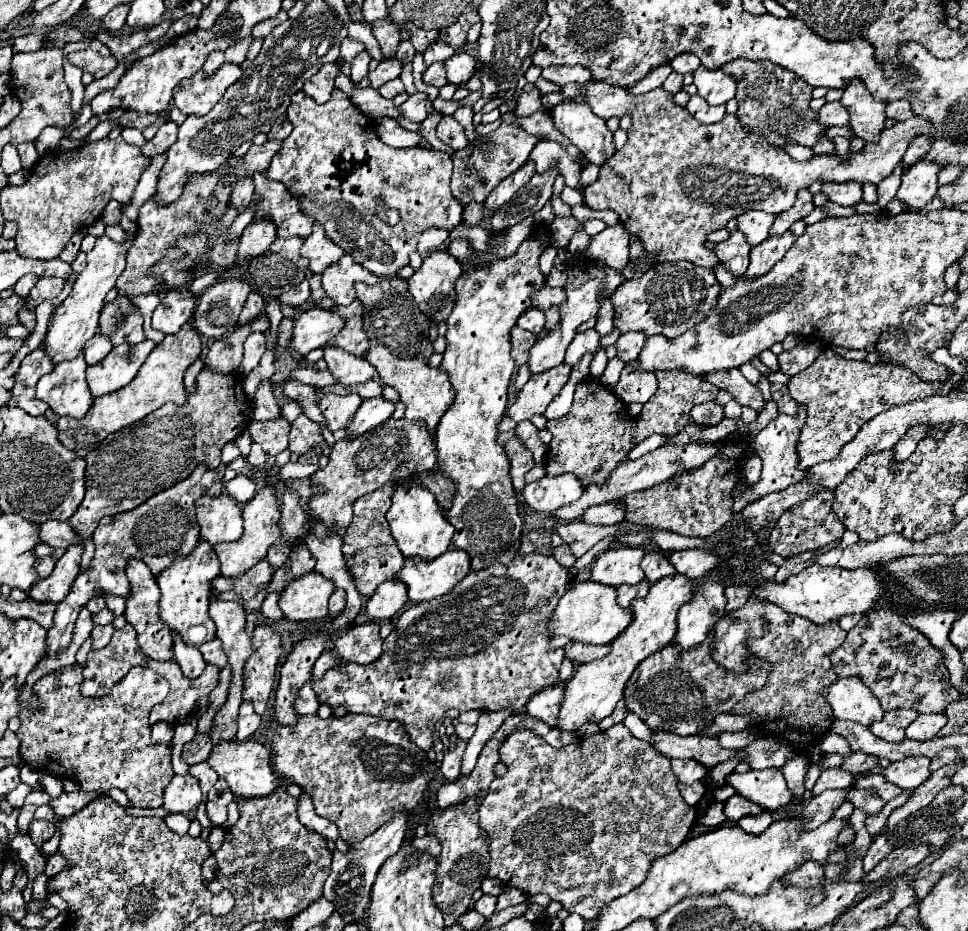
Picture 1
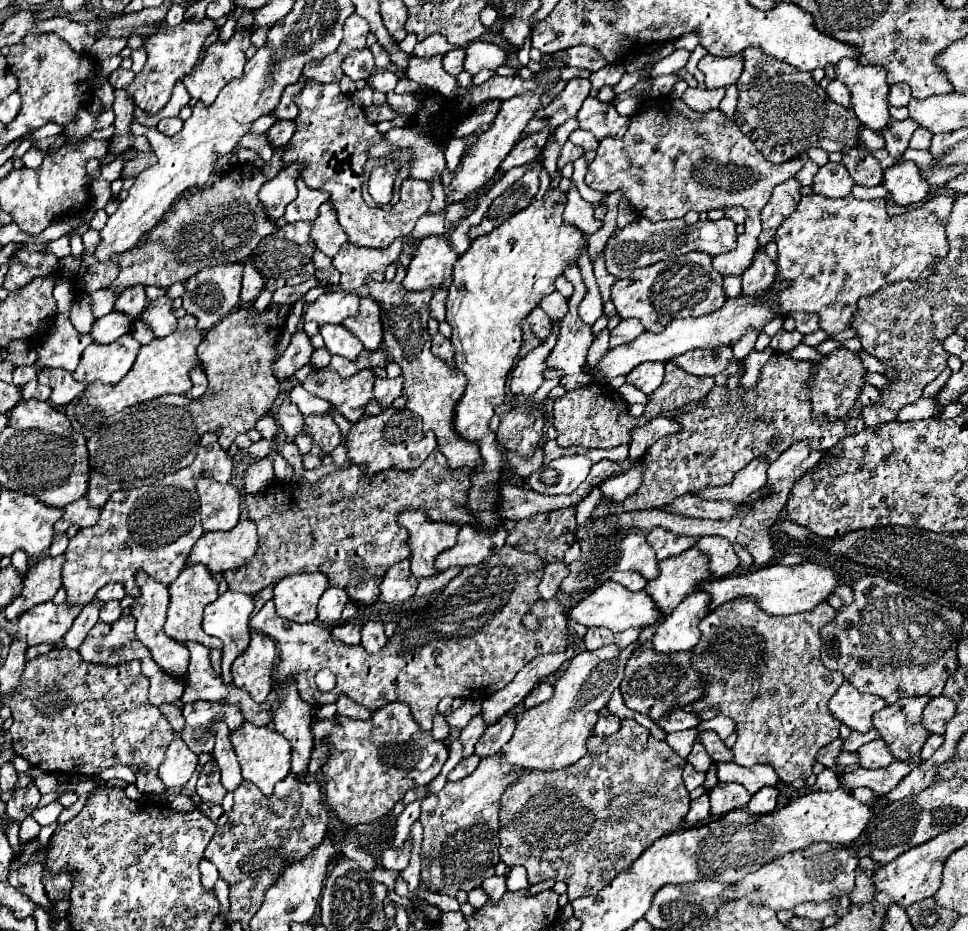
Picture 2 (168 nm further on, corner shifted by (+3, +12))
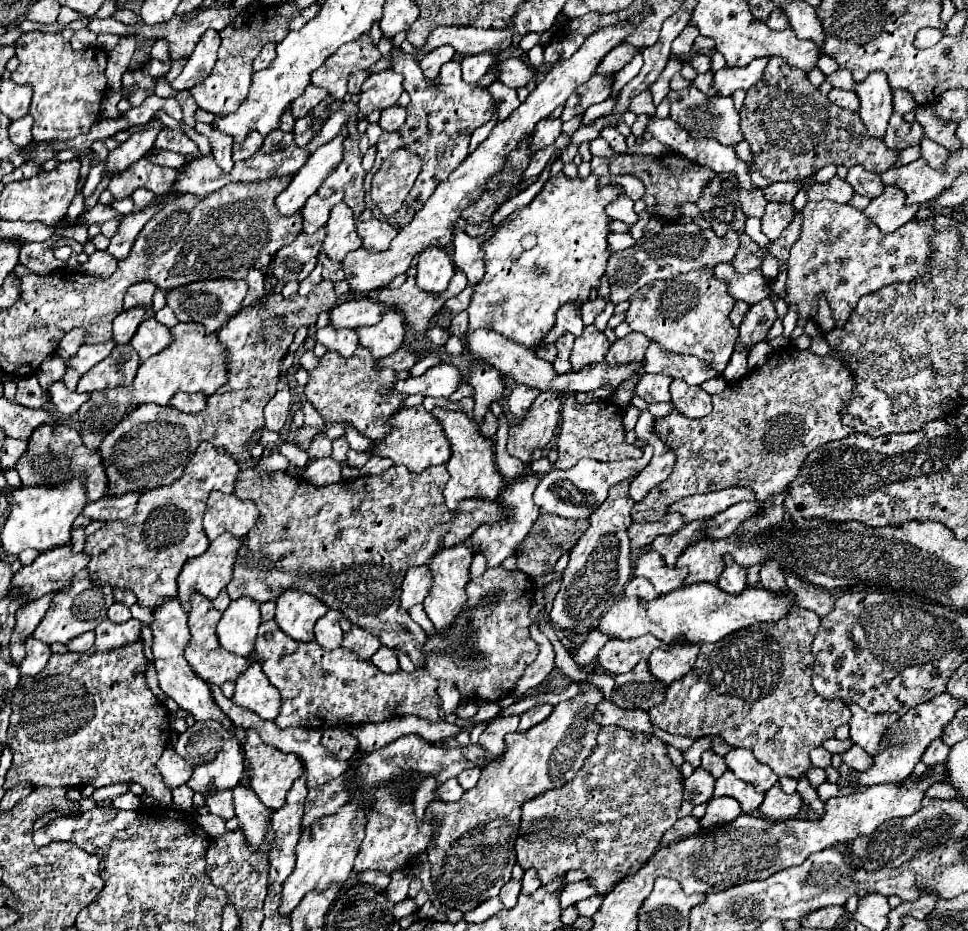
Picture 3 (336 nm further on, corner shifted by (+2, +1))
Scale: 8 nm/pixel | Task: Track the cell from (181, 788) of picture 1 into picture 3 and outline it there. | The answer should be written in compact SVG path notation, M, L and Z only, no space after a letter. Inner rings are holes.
M168 746L162 754L162 758L158 760L158 770L164 778L164 784L174 790L190 780L194 768L184 758L180 758L172 746Z

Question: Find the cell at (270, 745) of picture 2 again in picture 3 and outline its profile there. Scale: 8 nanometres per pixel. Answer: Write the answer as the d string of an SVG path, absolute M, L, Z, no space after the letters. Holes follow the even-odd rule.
M248 728L246 730L246 744L244 744L244 770L250 776L250 786L256 792L256 796L260 798L260 802L272 810L278 810L286 804L286 794L288 794L292 782L300 776L302 764L300 764L298 756L280 752L274 746L266 746L260 740L260 736L256 734L256 730Z

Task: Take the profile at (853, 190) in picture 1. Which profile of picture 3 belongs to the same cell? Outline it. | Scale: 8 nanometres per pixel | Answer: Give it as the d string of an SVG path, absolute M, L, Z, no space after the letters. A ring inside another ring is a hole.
M834 176L828 182L816 182L808 188L808 200L832 200L838 204L846 204L854 196L854 188L842 180L840 176Z

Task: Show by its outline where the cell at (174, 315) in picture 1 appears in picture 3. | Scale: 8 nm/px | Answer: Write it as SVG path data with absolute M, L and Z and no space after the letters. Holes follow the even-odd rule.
M150 316L138 326L138 330L136 330L134 338L130 340L130 344L134 346L140 360L144 362L146 358L150 358L150 356L162 352L164 348L168 348L170 340L172 340L170 328L160 324L156 318Z

